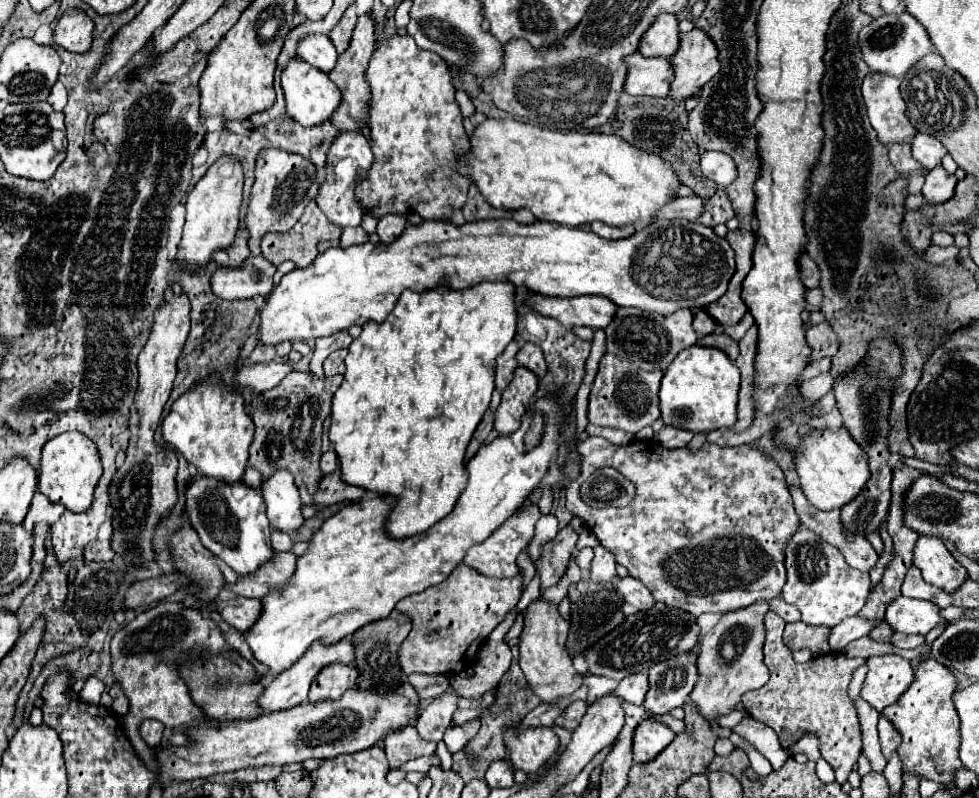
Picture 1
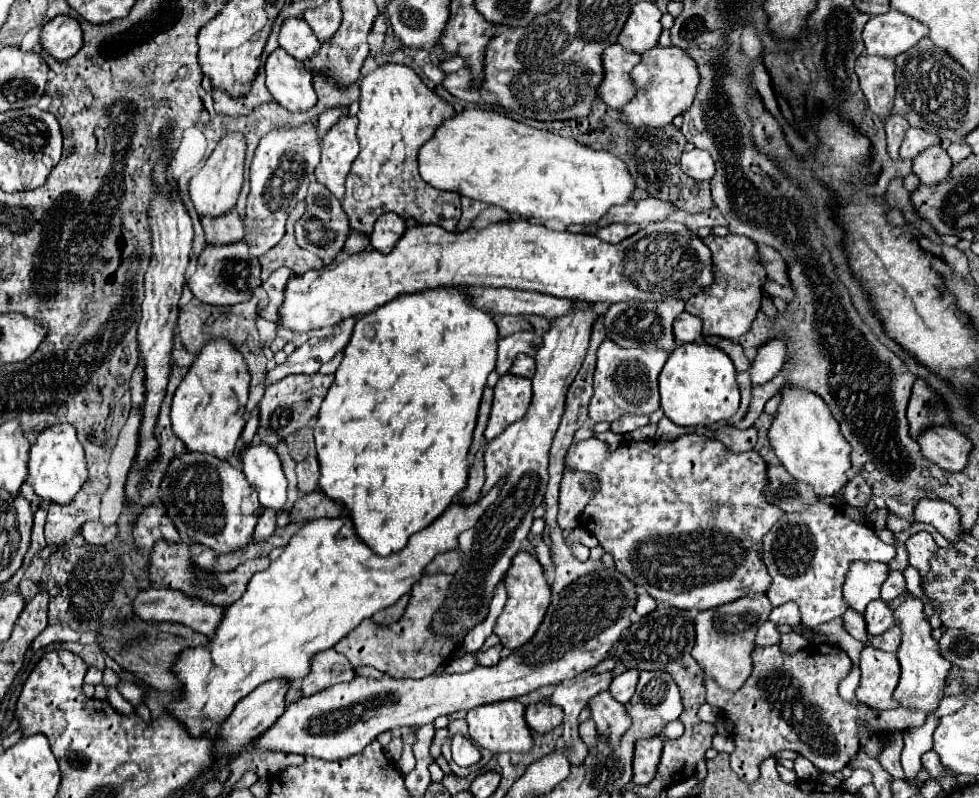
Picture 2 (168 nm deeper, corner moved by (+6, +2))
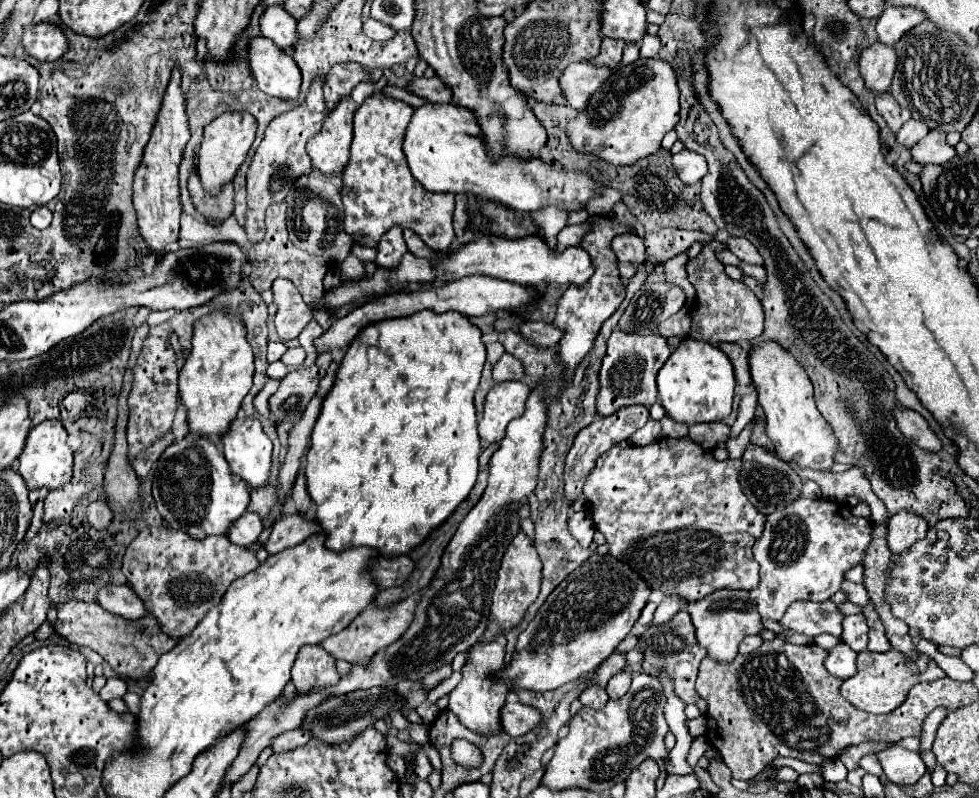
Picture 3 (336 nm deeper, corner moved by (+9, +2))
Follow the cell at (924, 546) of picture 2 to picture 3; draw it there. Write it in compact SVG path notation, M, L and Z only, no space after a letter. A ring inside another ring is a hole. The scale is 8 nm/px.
M899 511L887 523L887 547L893 553L901 553L915 541L923 539L927 529L929 525L923 517L917 517L909 511Z

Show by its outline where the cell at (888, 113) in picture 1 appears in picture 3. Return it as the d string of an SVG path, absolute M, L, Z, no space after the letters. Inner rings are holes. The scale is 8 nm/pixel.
M875 41L869 45L859 59L859 71L865 79L865 85L875 93L885 93L891 85L893 73L897 67L897 53L891 45L881 45Z

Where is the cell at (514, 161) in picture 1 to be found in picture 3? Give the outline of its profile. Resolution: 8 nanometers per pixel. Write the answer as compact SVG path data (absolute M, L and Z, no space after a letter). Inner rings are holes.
M425 103L415 109L411 123L407 127L405 139L403 139L403 153L407 159L407 165L413 173L413 177L433 193L471 193L483 199L499 201L515 211L539 211L543 207L555 205L565 211L577 211L581 209L595 193L599 193L599 185L591 181L589 173L571 173L561 169L559 165L545 163L539 159L527 159L517 161L513 157L497 159L495 163L485 155L485 143L481 139L481 129L477 125L477 117L473 111L457 107L453 103Z

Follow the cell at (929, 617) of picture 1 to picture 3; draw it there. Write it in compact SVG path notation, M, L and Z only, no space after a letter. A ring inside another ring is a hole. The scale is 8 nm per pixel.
M857 613L843 619L843 633L841 641L847 643L855 653L861 653L867 649L867 619Z

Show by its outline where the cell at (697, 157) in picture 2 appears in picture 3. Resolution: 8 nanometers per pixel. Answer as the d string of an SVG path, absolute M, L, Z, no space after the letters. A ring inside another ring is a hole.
M683 149L681 153L675 153L671 159L679 179L687 185L691 183L699 183L705 175L707 175L707 161L703 155L697 155L693 151Z

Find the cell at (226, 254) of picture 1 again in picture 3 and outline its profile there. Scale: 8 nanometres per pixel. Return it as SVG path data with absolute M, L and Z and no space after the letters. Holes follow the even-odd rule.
M195 165L189 175L189 193L191 193L193 205L197 207L197 211L201 211L207 217L209 223L219 225L233 213L233 185L231 183L223 185L217 195L205 193L201 181L197 179Z

